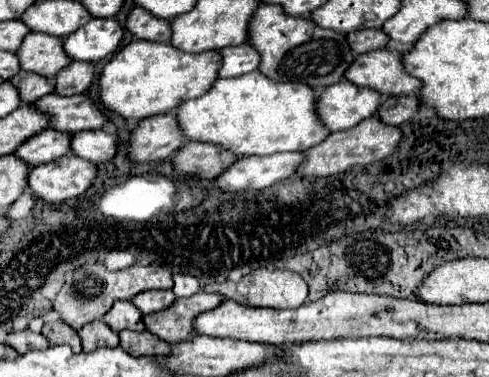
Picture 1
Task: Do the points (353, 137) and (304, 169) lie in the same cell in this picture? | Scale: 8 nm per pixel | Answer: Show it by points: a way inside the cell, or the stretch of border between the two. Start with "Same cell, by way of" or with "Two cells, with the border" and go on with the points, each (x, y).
Same cell, by way of (325, 149)

